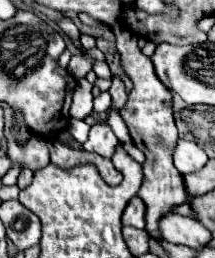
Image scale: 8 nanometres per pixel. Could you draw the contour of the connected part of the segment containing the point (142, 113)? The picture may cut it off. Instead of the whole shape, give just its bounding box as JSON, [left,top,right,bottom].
[111,26,187,242]

